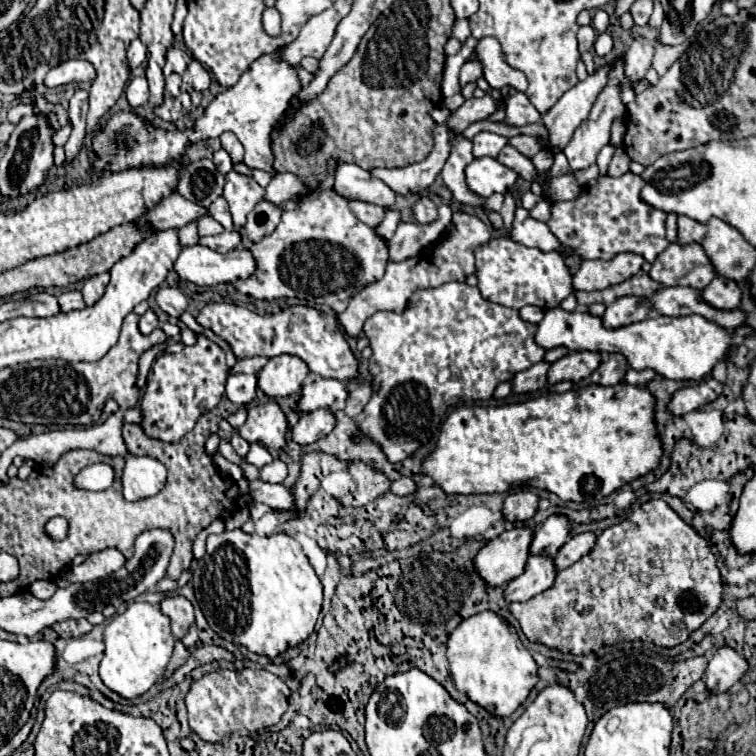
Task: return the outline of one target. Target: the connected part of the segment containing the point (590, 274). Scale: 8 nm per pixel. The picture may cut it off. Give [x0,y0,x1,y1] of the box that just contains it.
[573,254,645,290]

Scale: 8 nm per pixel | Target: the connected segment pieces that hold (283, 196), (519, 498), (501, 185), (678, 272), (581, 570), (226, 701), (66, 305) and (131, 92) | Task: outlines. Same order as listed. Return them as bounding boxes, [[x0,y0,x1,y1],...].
[[263,172,317,208],[503,490,539,522],[465,158,517,198],[649,244,715,290],[509,500,723,654],[185,670,291,742],[57,290,85,312],[125,76,149,108]]

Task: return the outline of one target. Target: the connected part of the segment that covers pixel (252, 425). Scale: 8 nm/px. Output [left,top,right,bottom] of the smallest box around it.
[239,402,287,450]

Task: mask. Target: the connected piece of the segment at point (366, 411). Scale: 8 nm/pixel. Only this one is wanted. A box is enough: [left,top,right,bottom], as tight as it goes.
[353,282,545,464]

